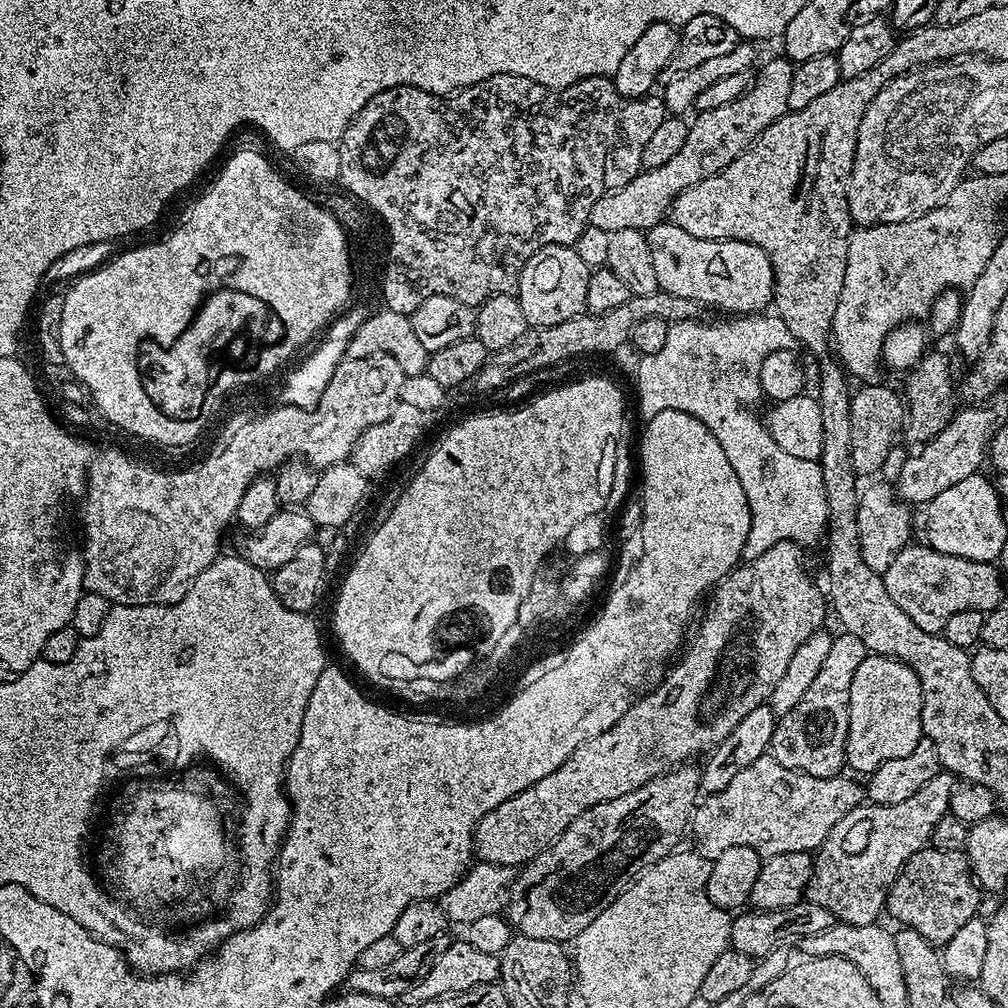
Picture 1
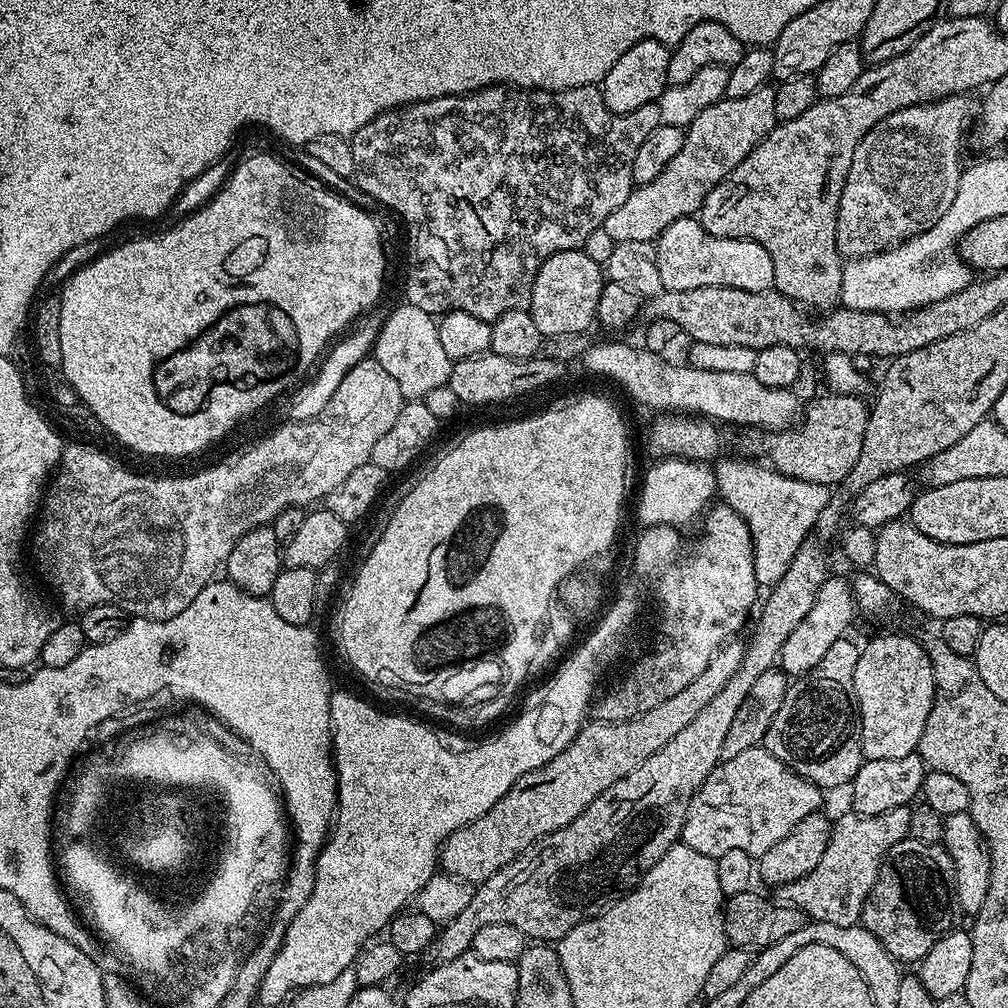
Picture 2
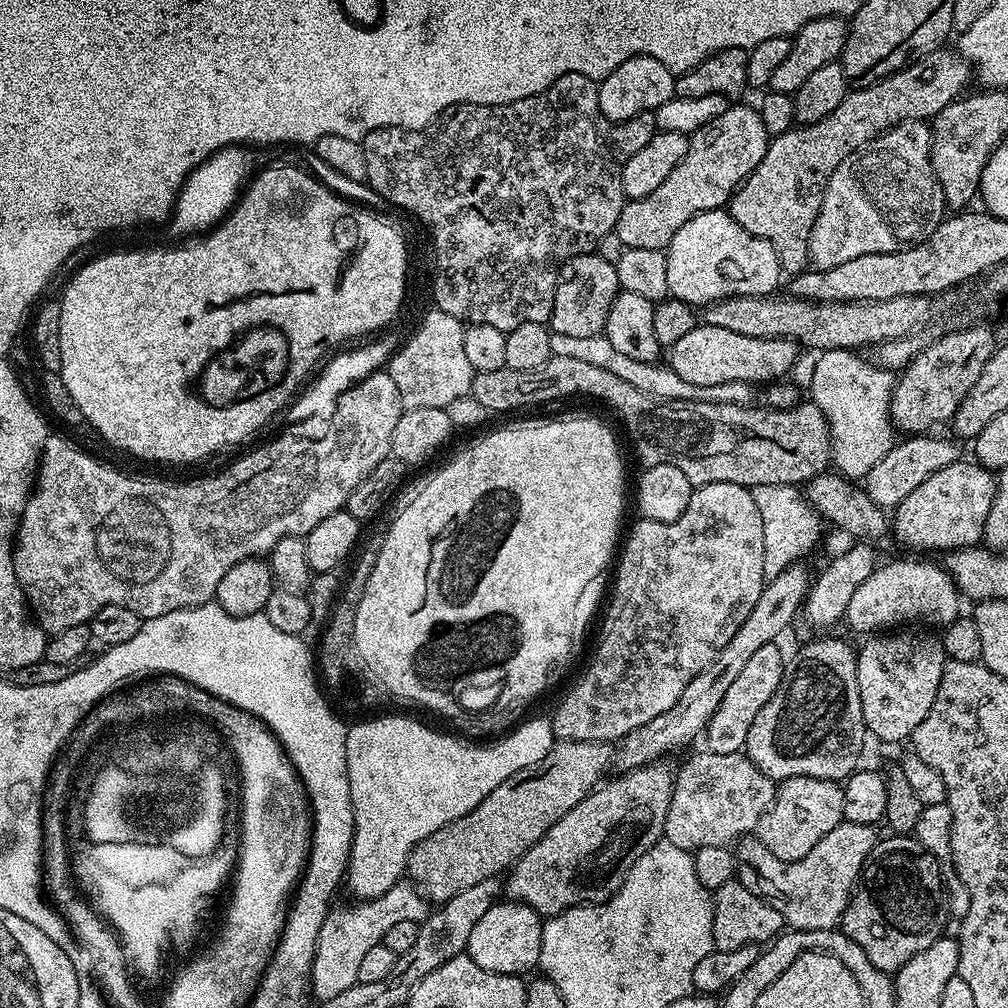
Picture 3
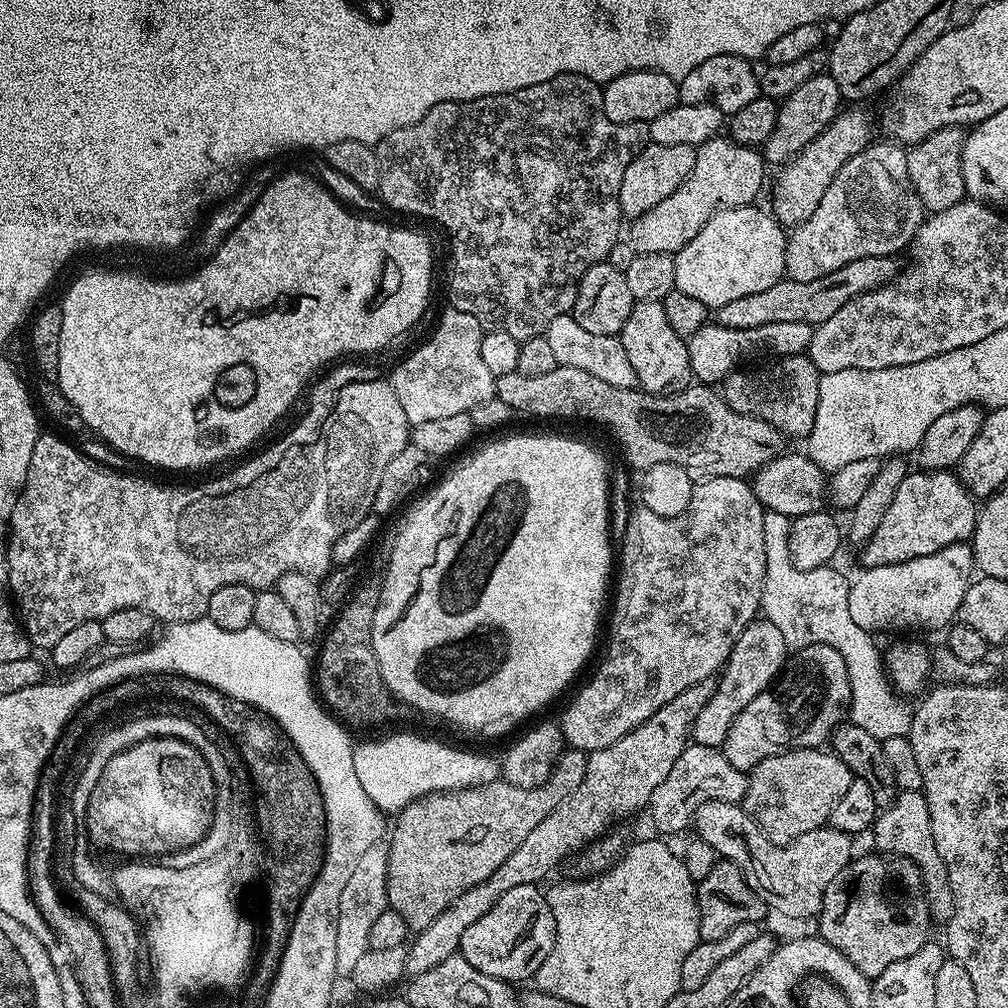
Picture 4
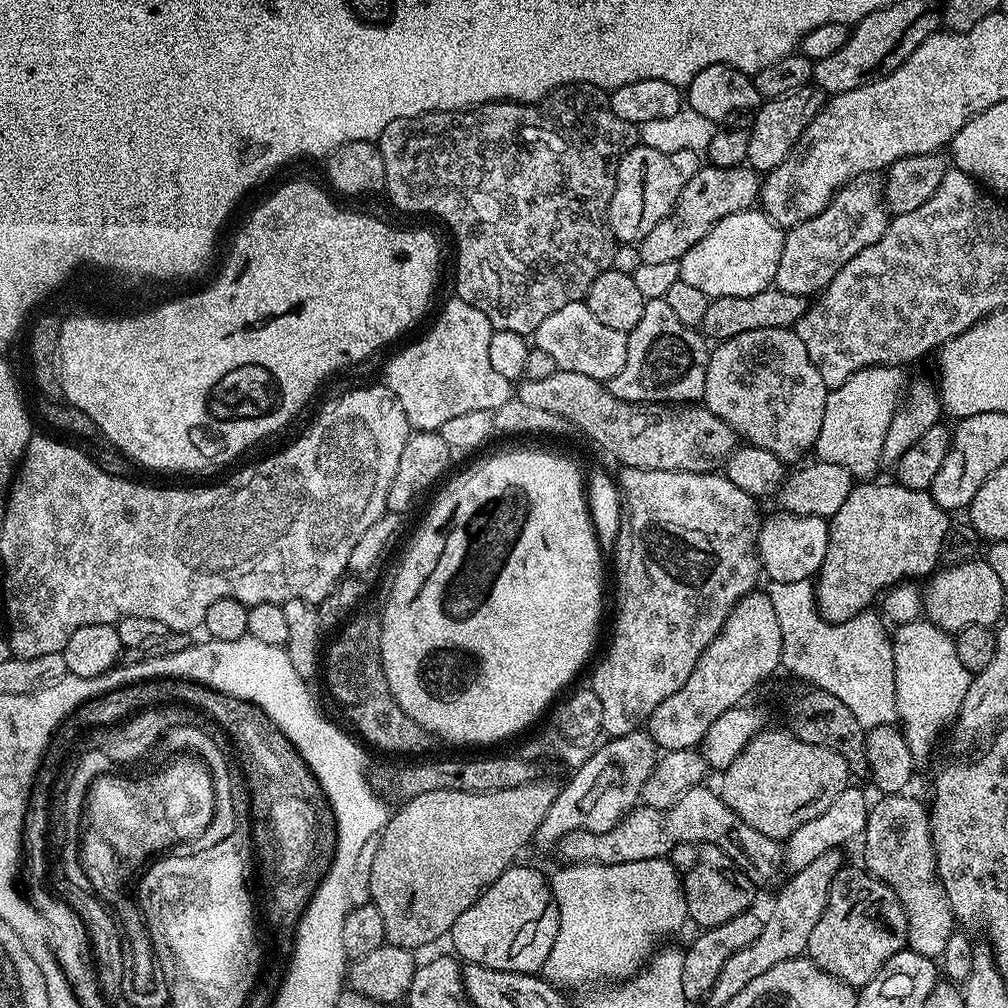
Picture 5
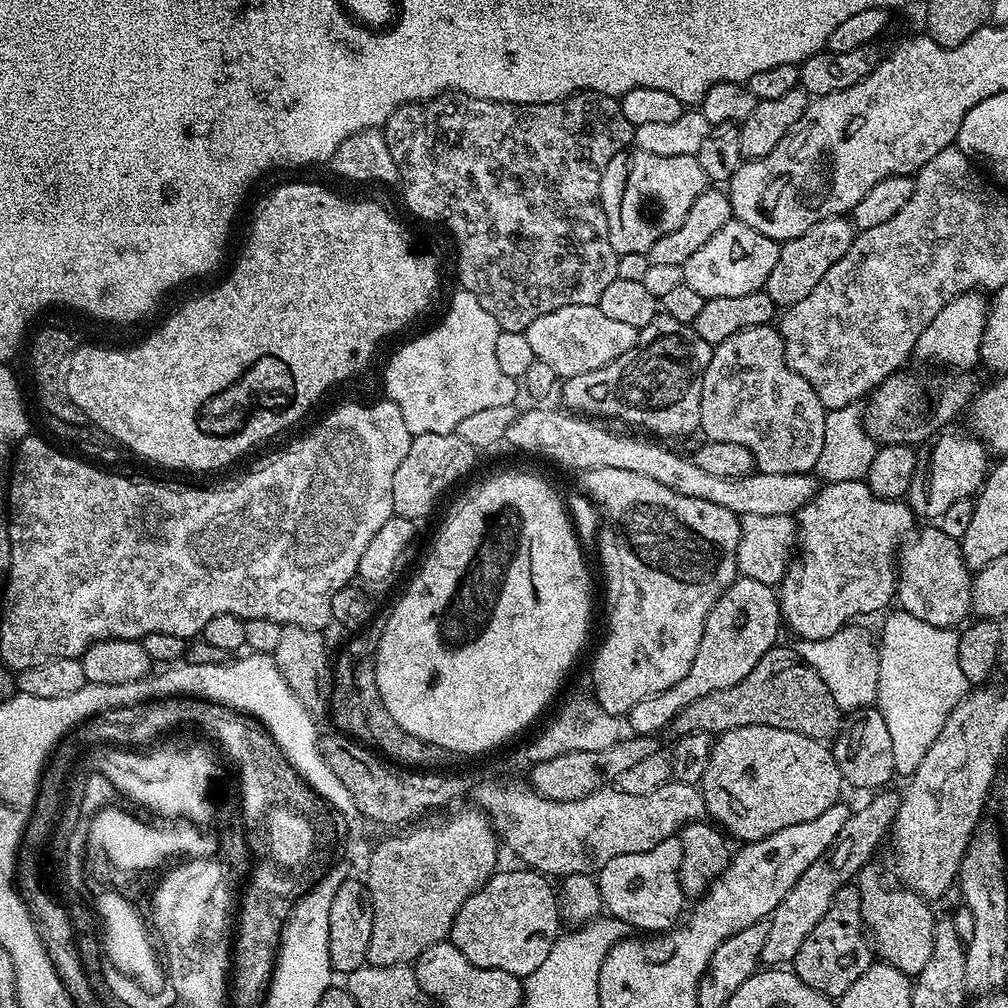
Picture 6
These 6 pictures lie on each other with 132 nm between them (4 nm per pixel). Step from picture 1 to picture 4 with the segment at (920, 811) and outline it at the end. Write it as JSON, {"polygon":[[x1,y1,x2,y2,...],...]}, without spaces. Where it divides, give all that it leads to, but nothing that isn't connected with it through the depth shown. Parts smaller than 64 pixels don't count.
{"polygon":[[711,800,698,806,694,817,695,835,714,846,717,857,740,867,749,884,757,889,769,909,781,912,792,920,819,917,826,890,847,864,852,863,853,837,837,828,815,828,789,844,775,844,756,825,748,809,739,803]]}

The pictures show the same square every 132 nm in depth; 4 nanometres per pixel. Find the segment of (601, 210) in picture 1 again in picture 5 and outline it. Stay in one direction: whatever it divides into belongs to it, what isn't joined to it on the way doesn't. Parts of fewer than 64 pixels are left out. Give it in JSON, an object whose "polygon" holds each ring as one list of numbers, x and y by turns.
{"polygon":[[701,166,694,178,682,186,682,194,678,194,678,202,674,202,674,210,646,234,638,245,640,249,640,263,660,264,681,260,686,250,693,248,722,218,730,214,747,212,757,203,760,195,762,180,757,173,747,166,739,168,713,168]]}

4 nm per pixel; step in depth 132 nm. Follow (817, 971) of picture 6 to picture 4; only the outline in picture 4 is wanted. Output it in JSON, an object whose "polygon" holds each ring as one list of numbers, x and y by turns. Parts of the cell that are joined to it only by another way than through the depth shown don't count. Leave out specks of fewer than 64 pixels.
{"polygon":[[857,855,842,870,842,874,830,882,818,917,820,939,842,950,842,954,846,954,846,958,850,958,850,962,854,962,854,966,858,966,858,970,869,978,881,976,890,966,894,966,894,962,902,962,902,958,910,958,910,954,922,950,922,946,930,940,928,931,934,927,924,894,924,875,916,863,905,856,875,855]]}

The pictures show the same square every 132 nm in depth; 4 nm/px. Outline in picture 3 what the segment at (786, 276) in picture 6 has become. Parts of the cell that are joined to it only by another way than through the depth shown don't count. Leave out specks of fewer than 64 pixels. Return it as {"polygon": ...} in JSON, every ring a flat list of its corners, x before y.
{"polygon":[[907,120,901,124,896,124,886,132,881,132,874,140,868,141,862,148,857,148,845,158,830,174,828,185,822,198,822,206,818,210,818,218,810,230,810,242,808,243,808,258,813,269,829,268,830,266,842,266,842,262,851,262,853,258,862,258,862,254,890,254,891,252,903,252,906,248,911,248,913,244,920,244,940,225,940,221,945,219,946,205,942,186,932,169,932,130,925,121]]}

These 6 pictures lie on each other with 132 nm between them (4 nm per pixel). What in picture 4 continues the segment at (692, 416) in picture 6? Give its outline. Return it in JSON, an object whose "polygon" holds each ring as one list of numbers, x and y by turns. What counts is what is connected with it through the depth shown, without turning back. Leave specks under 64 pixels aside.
{"polygon":[[635,301,630,318,626,318,626,326,622,326,619,337,626,350,626,358,630,358,630,366,634,366,636,383,643,391,653,396,666,396,670,392,681,392,693,383,685,337,674,334,661,301]]}

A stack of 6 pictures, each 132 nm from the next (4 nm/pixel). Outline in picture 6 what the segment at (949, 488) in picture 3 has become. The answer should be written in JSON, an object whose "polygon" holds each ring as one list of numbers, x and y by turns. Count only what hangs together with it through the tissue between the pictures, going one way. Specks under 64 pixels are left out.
{"polygon":[[834,480,825,483,817,491,816,497,800,509,798,519,798,540,804,543,804,561,797,572,796,569,789,571,783,581,782,604,786,609,787,623,789,620,796,624,797,630,804,632,800,633,803,639,830,640,839,637,847,620,866,616,870,612,883,613,889,607,887,604,897,599,898,572,894,567,894,549,901,537,911,533,914,528,914,513,903,499,878,498,864,480]]}

